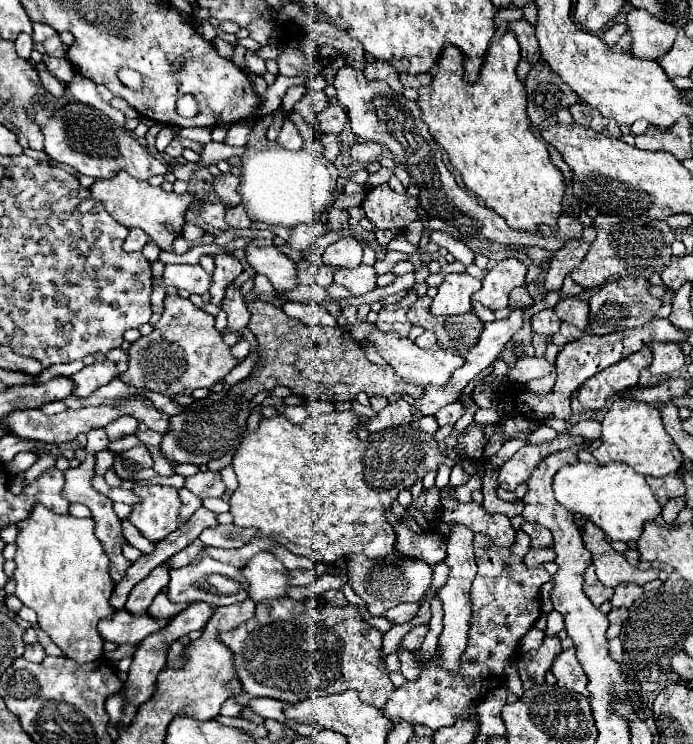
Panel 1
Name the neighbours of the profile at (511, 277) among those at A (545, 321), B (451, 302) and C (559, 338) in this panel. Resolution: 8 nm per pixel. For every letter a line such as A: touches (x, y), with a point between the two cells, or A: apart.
A: apart
B: touches (473, 294)
C: apart

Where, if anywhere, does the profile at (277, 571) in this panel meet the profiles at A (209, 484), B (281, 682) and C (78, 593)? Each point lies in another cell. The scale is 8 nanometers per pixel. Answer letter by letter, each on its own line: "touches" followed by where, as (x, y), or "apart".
A: apart
B: touches (271, 598)
C: apart

